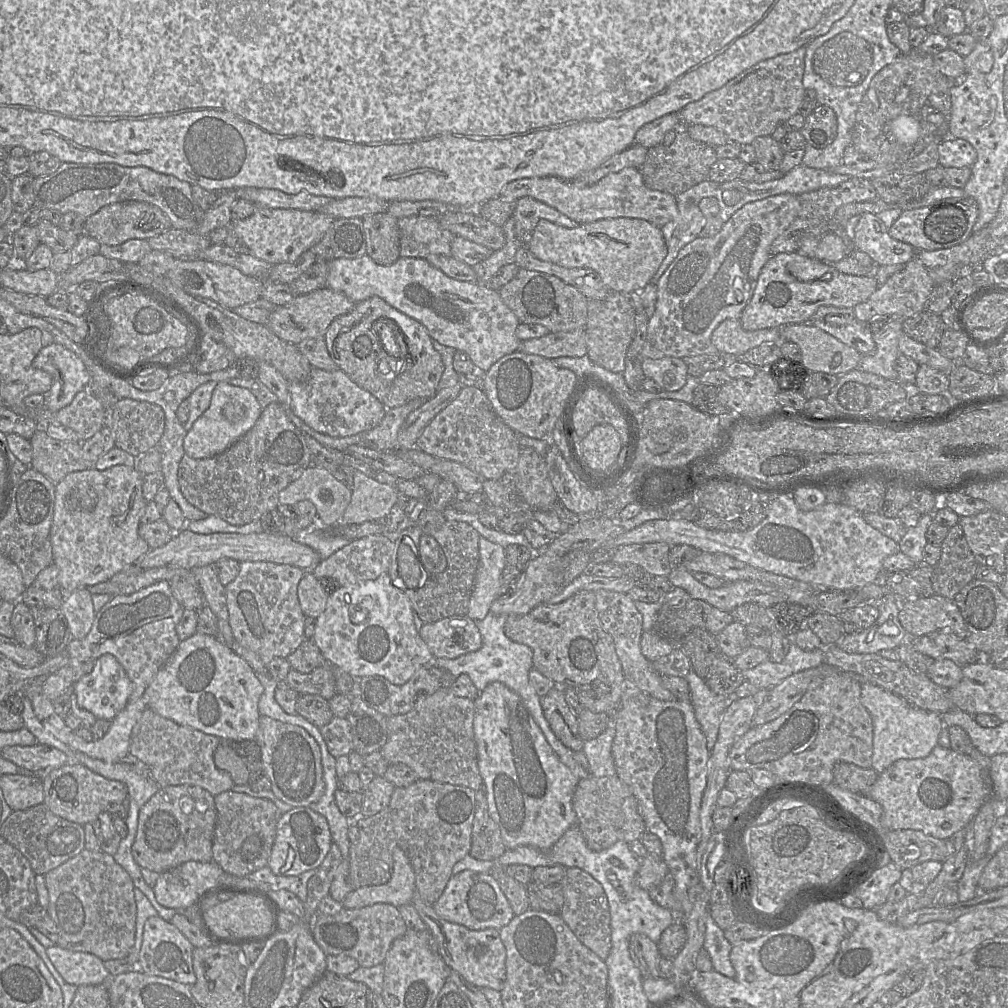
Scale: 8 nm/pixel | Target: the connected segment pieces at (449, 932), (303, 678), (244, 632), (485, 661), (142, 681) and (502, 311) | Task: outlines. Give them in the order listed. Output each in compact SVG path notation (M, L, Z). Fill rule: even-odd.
M417 890L414 892L411 903L433 934L440 955L451 970L477 988L487 987L499 992L502 990L506 974L506 949L500 939L499 930L494 928L470 930L463 925L449 922L438 916L433 905L427 904Z
M325 660L324 665L310 673L300 673L291 669L285 678L285 683L299 694L315 694L330 700L337 694L330 666L332 665Z
M267 561L240 562L238 576L225 586L229 623L236 642L255 652L267 665L274 658L287 658L306 639L305 615L298 600L297 588L305 574L302 568Z
M489 612L484 619L475 621L482 637L481 648L454 659L435 658L433 656L433 665L431 666L436 666L448 671L455 679L461 674L467 674L479 692L483 691L485 687L492 682L497 681L506 685L520 696L523 704L533 716L559 760L565 764L577 778L585 778L590 775L588 760L582 750L573 752L567 748L551 730L541 707L541 697L536 693L529 680L529 672L533 668L533 651L527 645L516 643L506 636L504 633L504 625L507 617L508 615L505 614L497 615Z
M163 580L132 594L117 594L96 613L90 632L81 640L73 639L66 647L71 659L79 662L97 660L104 654L112 654L125 669L133 684L129 702L134 702L143 696L146 688L152 682L160 668L175 653L180 644L176 632L184 608L177 601L171 591L171 583Z
M367 254L356 258L335 258L329 261L326 287L343 293L354 303L373 296L381 297L400 312L423 324L432 339L466 352L479 373L487 372L500 358L519 350L521 346L522 341L515 333L520 322L502 301L497 290L487 284L451 278L432 266L425 258L400 256L395 263L388 266L377 264Z

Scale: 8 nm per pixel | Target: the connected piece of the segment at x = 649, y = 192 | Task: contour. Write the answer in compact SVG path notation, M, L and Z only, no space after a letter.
M636 167L610 173L596 183L586 186L577 186L571 181L554 176L520 178L509 182L499 197L506 201L517 201L526 196L554 207L579 224L627 217L643 219L661 228L678 214L676 196L648 188L640 170Z

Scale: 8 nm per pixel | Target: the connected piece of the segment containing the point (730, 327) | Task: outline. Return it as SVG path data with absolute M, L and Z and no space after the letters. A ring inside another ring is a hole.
M725 319L713 331L712 344L723 355L742 355L763 343L781 343L779 328L744 330L738 319Z

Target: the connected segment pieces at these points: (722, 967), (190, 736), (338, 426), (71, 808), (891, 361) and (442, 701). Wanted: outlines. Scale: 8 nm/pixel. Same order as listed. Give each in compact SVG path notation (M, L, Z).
M708 912L703 948L709 952L715 971L726 977L736 978L736 971L730 961L732 946L726 939L724 931L716 924L710 912Z
M146 708L132 729L129 757L148 770L162 787L191 785L207 790L212 796L230 791L234 782L231 776L217 768L214 754L221 739L200 730L180 725Z
M313 368L305 382L289 383L289 391L291 411L313 430L335 438L349 437L375 428L387 410L340 369L325 371Z
M78 762L52 769L43 779L43 789L43 803L53 814L82 826L92 823L109 804L122 803L128 796L124 783L106 779Z
M901 319L888 320L880 330L873 333L876 344L874 354L863 355L856 369L899 381L896 361L899 355L898 341L902 333L904 332Z
M442 686L433 694L420 695L414 707L406 714L387 717L388 740L379 750L390 764L403 763L416 772L419 779L465 786L482 790L483 779L477 763L474 737L474 700L455 695L449 686Z

